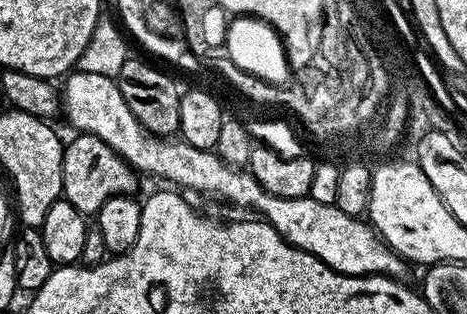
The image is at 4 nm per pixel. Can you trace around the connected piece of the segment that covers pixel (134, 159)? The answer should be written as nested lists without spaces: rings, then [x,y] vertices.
[[[76,69],[66,75],[65,81],[67,83],[61,86],[62,117],[67,117],[76,126],[76,131],[105,140],[105,144],[109,144],[109,148],[120,154],[140,175],[156,174],[159,178],[176,182],[171,183],[176,187],[184,186],[179,187],[184,191],[216,194],[235,206],[252,206],[259,213],[256,215],[262,216],[289,245],[317,256],[329,268],[342,274],[386,274],[389,278],[402,279],[403,273],[409,269],[397,251],[387,247],[370,221],[341,212],[334,201],[318,202],[315,196],[275,196],[246,169],[222,162],[214,150],[193,148],[193,144],[175,136],[152,134],[139,123],[133,112],[129,112],[129,104],[125,104],[125,96],[121,96],[115,78]]]

